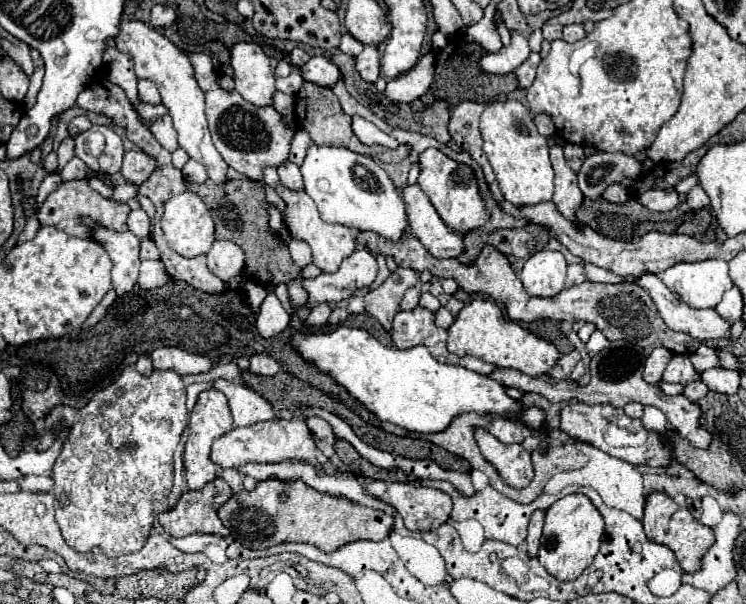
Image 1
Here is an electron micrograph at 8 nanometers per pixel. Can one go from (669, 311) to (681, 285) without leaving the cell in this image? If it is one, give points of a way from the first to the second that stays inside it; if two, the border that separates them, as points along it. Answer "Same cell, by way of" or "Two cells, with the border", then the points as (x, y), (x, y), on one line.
Two cells, with the border (658, 276), (668, 289), (671, 289), (682, 301), (684, 301), (684, 303), (686, 303), (686, 305), (689, 305), (691, 308), (715, 308)

